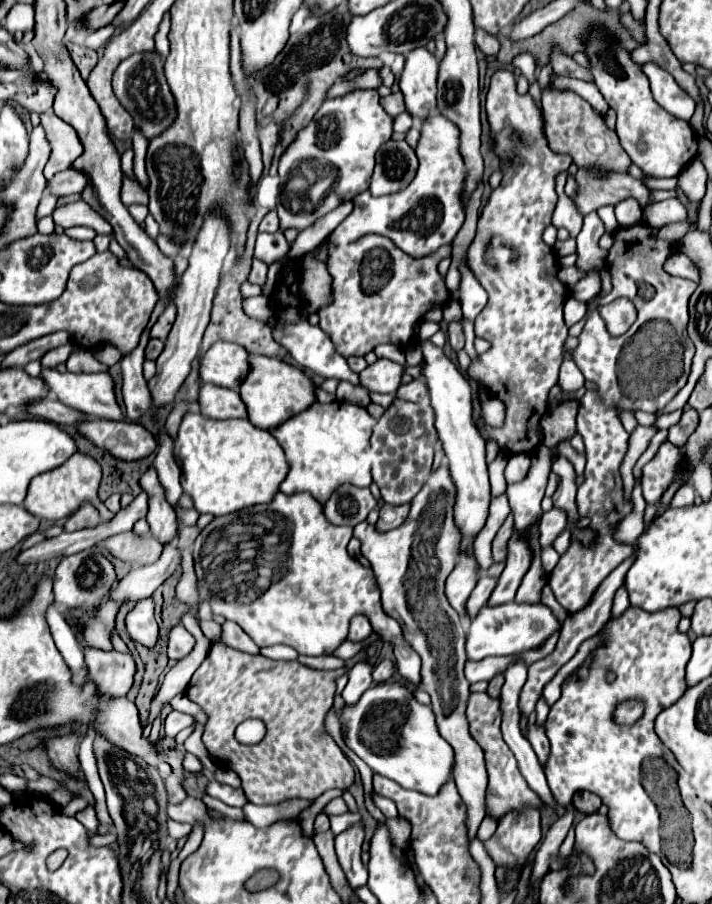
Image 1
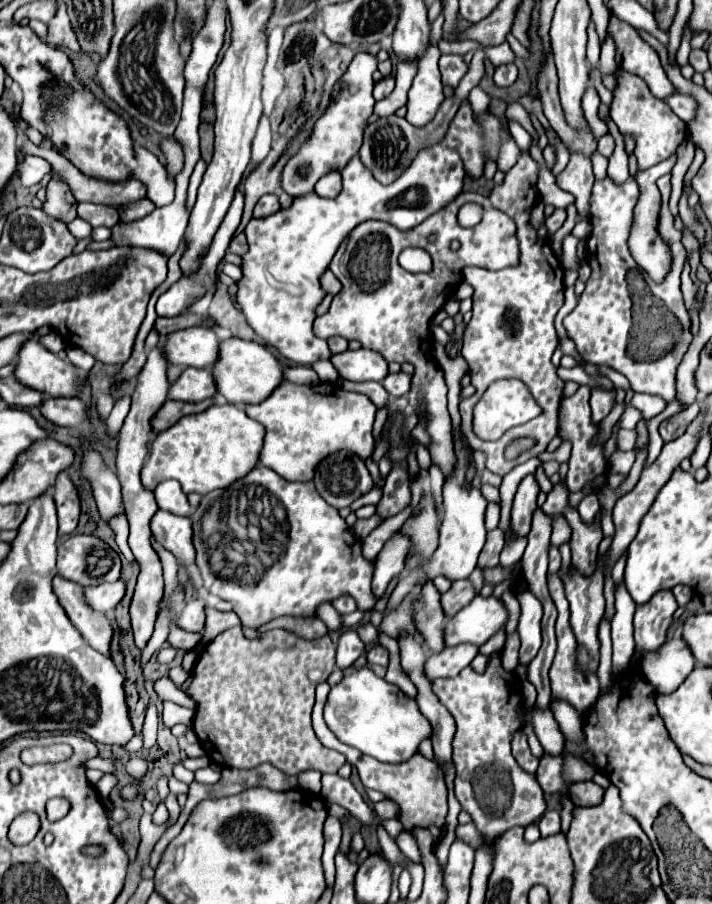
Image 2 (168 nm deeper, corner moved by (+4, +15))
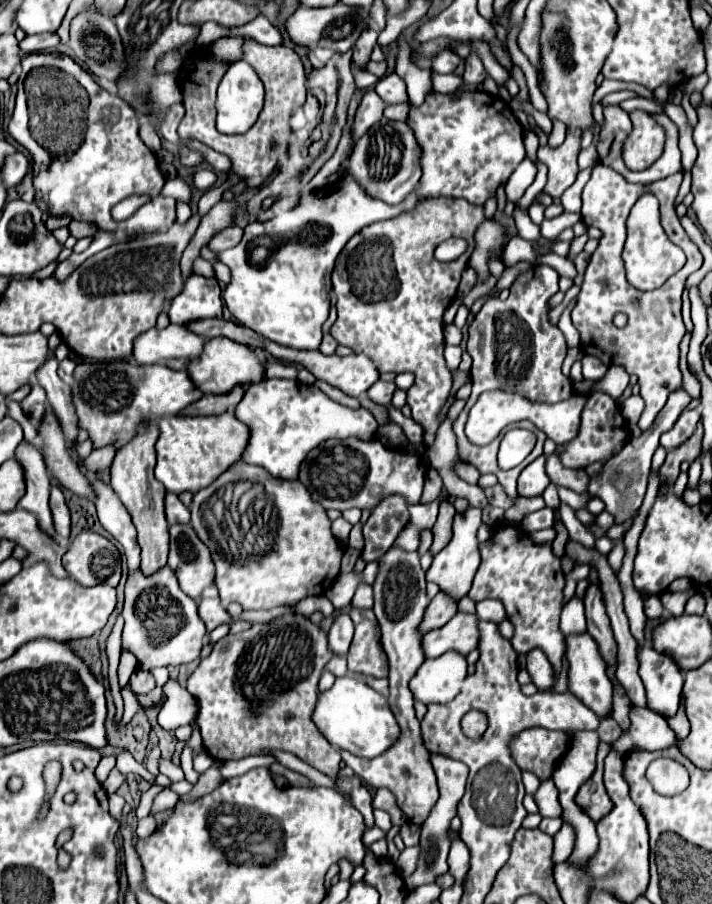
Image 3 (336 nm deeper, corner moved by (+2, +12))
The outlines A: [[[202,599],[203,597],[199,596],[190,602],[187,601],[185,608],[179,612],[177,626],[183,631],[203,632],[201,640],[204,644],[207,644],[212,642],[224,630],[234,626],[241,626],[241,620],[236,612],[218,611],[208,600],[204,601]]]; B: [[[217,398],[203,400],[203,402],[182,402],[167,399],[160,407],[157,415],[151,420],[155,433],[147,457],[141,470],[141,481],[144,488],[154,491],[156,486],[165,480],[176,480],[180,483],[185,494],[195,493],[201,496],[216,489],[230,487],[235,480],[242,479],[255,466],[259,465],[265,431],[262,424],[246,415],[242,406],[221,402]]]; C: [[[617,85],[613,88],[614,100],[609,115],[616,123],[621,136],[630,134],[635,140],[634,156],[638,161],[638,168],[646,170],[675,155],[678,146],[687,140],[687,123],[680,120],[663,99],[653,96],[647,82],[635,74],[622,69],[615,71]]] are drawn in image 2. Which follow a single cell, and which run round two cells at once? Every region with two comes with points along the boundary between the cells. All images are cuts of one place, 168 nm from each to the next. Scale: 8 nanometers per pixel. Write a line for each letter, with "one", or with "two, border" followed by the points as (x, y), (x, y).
A: two, border (211, 604), (203, 612), (205, 614), (203, 631)
B: two, border (216, 403), (198, 413), (184, 415), (170, 427), (155, 433)
C: one

